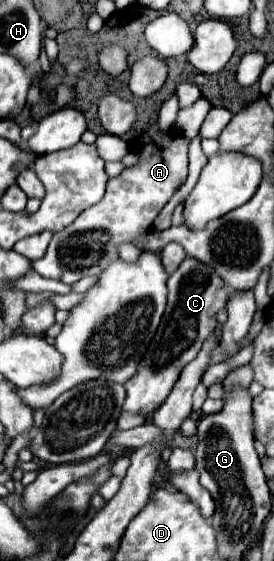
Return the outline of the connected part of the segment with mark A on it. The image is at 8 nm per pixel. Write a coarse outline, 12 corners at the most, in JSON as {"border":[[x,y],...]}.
{"border":[[156,125],[138,165],[54,233],[32,269],[76,283],[152,229],[186,179],[188,143]]}

